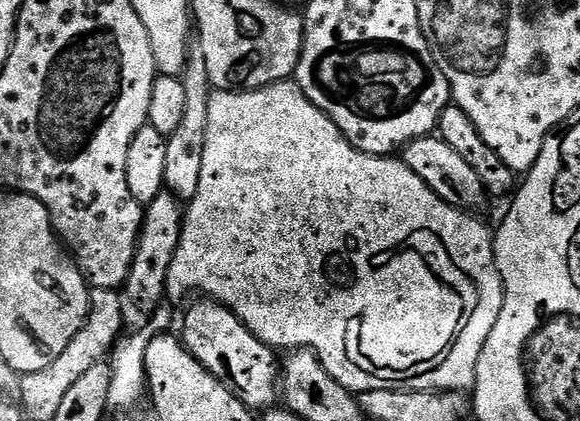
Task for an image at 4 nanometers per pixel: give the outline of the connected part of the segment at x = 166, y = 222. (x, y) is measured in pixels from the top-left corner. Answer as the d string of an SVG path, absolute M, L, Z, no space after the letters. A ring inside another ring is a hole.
M167 190L154 197L154 201L144 207L144 224L140 226L140 239L136 242L132 268L122 288L125 322L130 325L133 323L133 328L143 328L154 315L158 304L165 298L170 261L174 261L174 253L182 237L185 214L181 200Z

